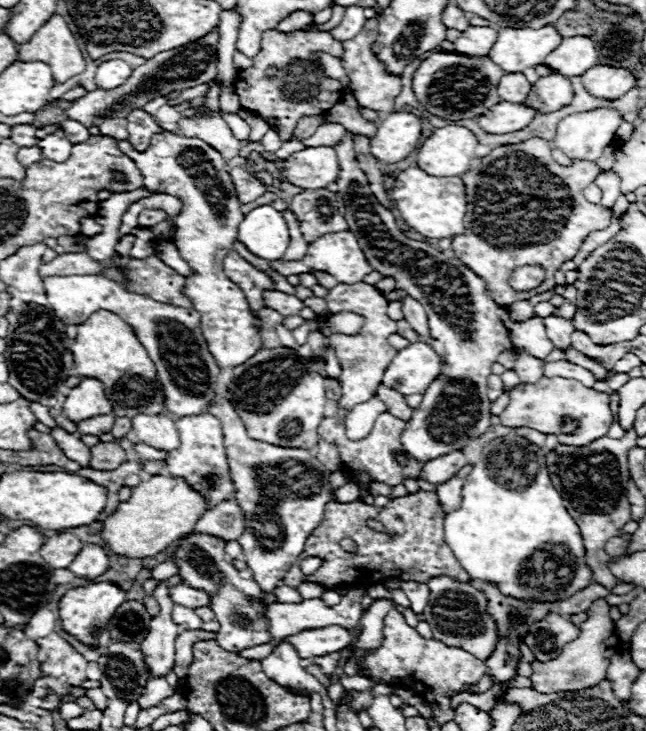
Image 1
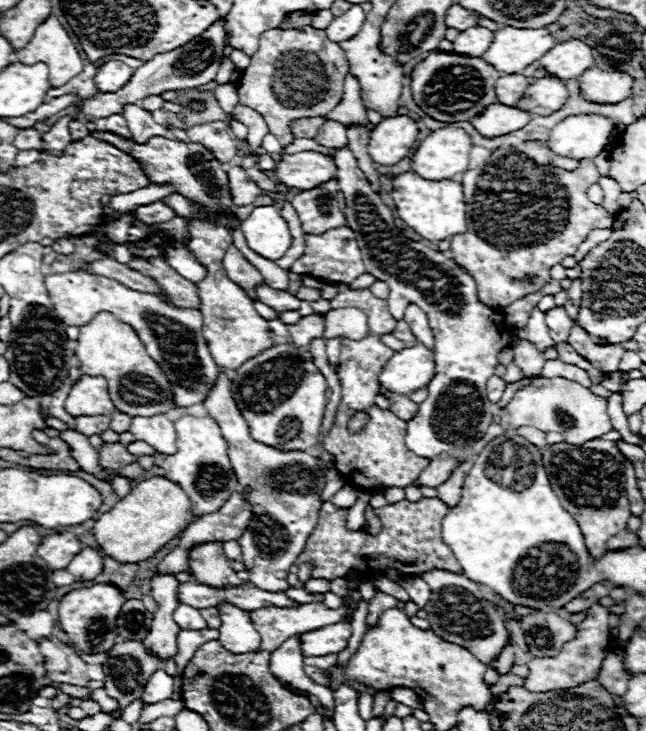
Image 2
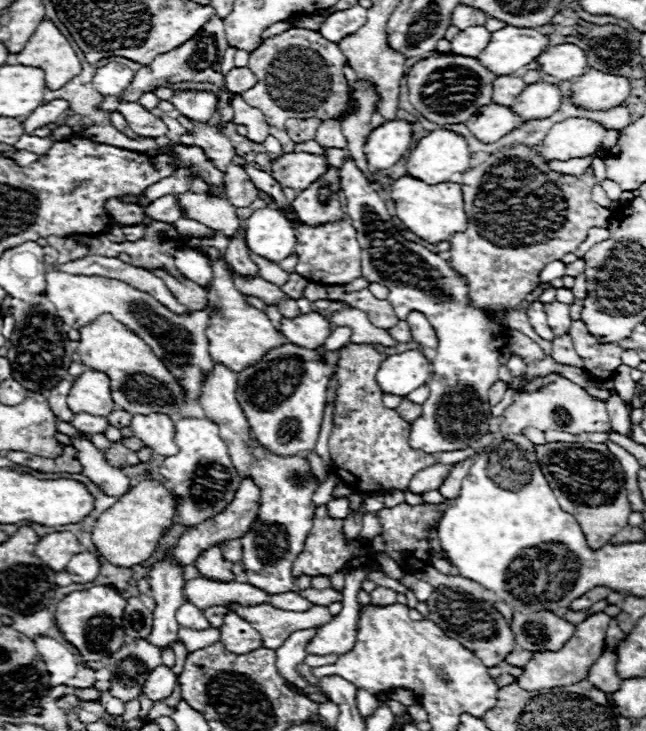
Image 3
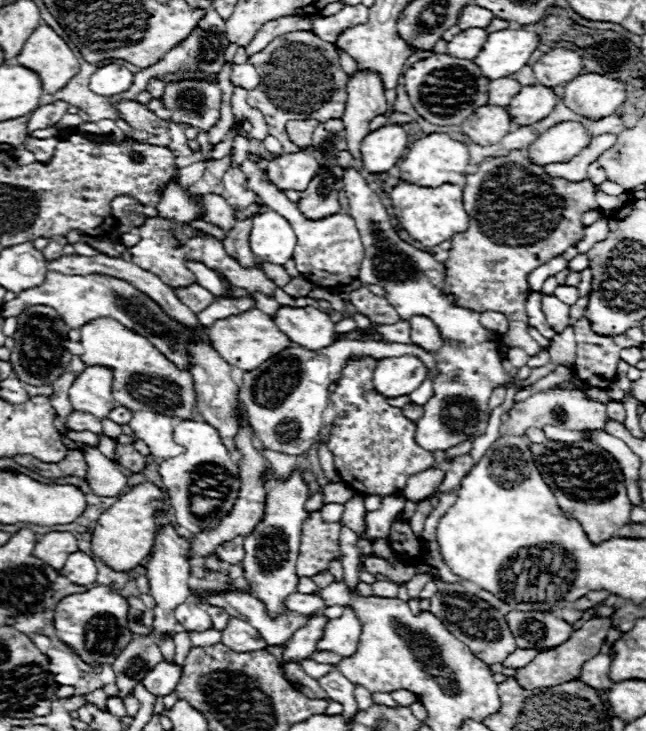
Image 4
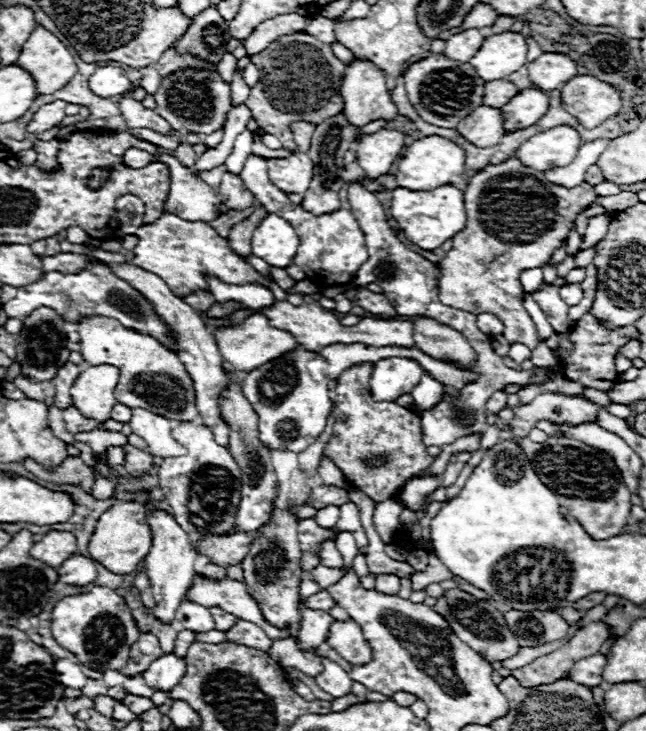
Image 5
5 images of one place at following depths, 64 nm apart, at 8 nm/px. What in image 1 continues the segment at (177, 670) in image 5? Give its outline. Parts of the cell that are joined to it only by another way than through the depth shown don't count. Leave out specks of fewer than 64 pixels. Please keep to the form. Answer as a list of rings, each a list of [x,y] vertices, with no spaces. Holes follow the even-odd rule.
[[[150,678],[144,686],[144,694],[136,702],[142,710],[146,710],[146,708],[152,708],[152,706],[160,704],[164,698],[168,698],[172,694],[174,694],[174,690],[166,682],[166,678]]]

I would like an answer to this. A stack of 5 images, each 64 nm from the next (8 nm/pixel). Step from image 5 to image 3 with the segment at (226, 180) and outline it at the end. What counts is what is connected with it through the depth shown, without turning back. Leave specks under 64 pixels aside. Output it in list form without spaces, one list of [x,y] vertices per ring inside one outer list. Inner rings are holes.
[[[230,164],[226,170],[224,188],[226,188],[226,200],[236,208],[250,206],[260,196],[260,190],[252,184],[246,170],[236,164]]]

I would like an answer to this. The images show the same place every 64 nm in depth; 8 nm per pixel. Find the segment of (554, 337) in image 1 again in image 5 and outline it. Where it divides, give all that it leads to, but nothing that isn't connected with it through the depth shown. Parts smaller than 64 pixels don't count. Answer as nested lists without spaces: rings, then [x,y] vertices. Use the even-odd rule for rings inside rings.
[[[556,278],[556,282],[552,286],[542,284],[540,290],[532,292],[534,300],[540,304],[540,308],[544,310],[548,322],[552,324],[552,328],[556,332],[566,332],[570,328],[570,320],[568,320],[568,306],[564,304],[564,300],[558,294],[558,288],[564,286],[566,280],[564,278]]]

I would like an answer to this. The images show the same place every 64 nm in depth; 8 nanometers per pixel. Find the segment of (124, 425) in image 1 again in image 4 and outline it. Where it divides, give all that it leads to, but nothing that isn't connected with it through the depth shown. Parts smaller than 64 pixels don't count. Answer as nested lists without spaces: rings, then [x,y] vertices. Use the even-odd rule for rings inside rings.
[[[116,406],[116,408],[114,408],[110,414],[108,414],[108,418],[110,418],[112,422],[116,422],[116,424],[124,426],[124,424],[128,424],[128,422],[130,422],[132,412],[130,412],[128,408],[124,408],[124,406]]]

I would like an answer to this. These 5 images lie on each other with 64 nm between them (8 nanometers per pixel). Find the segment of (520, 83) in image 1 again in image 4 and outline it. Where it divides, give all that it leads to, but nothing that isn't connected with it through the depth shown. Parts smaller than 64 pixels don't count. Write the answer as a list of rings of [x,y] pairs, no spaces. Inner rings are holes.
[[[498,78],[496,82],[490,82],[488,86],[488,92],[490,92],[490,100],[488,104],[494,104],[494,106],[508,106],[510,100],[520,92],[522,84],[514,78]]]

